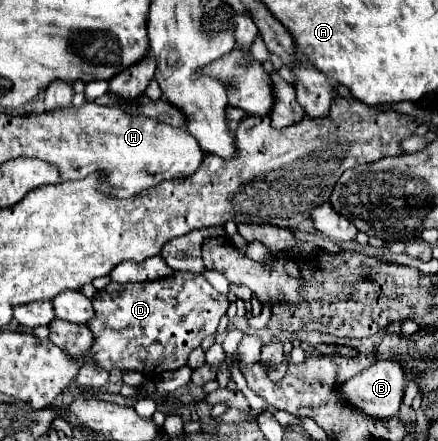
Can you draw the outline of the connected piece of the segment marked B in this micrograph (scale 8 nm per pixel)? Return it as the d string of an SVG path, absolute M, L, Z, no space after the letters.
M378 361L364 369L362 373L354 375L342 385L342 395L346 395L346 403L350 407L358 407L358 411L366 411L366 415L374 415L374 419L388 419L394 417L400 409L402 395L404 395L404 373L396 361Z

